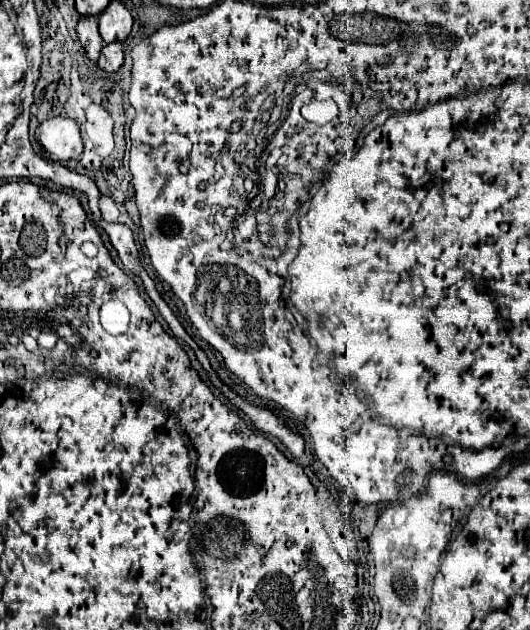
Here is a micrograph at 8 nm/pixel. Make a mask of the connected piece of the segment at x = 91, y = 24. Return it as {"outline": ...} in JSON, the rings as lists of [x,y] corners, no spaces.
{"outline":[[[83,17],[77,25],[77,37],[79,37],[87,57],[91,61],[97,61],[97,57],[101,55],[101,47],[103,47],[103,39],[97,31],[97,19],[95,17]]]}

